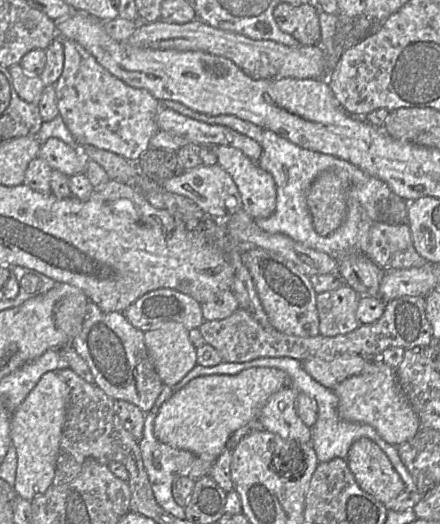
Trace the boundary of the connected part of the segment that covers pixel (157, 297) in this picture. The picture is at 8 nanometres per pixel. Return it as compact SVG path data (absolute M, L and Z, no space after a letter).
M170 288L145 293L122 313L143 332L170 321L183 324L187 330L199 328L204 322L201 304L191 296Z

